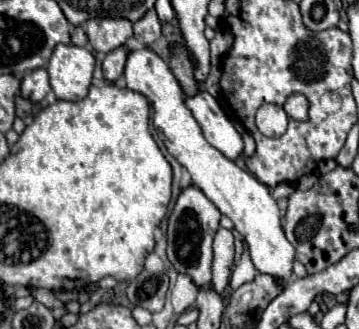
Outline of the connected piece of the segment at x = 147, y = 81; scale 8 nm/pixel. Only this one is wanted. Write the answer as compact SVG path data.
M150 47L128 51L124 79L126 79L128 89L138 91L146 95L148 101L152 101L152 107L154 107L152 121L154 121L158 137L166 145L168 153L184 169L188 169L194 185L218 207L222 215L232 219L234 229L242 233L244 241L248 243L248 251L250 251L256 271L264 275L272 275L274 281L288 283L292 275L296 249L284 235L284 229L280 223L280 211L268 187L260 183L252 173L236 165L234 161L228 161L218 149L214 149L204 139L200 125L196 123L192 111L184 103L184 93L180 89L180 83L176 81L176 77L172 77L170 67L166 65L166 61L158 57L156 51L152 51Z

